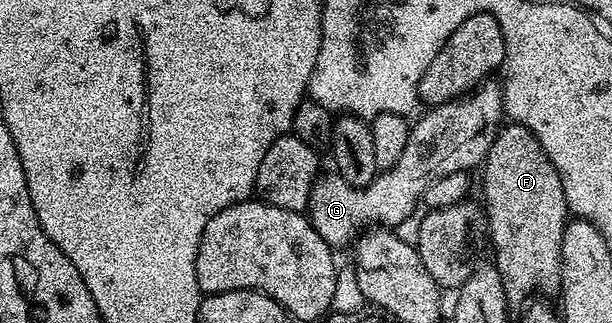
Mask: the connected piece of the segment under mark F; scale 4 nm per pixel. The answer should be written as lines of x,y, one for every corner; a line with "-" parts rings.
508,123
503,126
496,133
492,145
489,147
488,153
485,155
482,162
482,170
484,169
484,201
482,200
482,213
486,218
486,225
488,221
488,233
492,236
492,249
496,252
494,264
498,275
502,275
502,287
504,294
508,300
509,306
516,307
519,301
527,302
528,296
531,293
552,293
552,295
559,294
560,291
560,256
562,255
562,239
564,238
564,227
570,220
568,211
568,204
566,203
566,195
562,191
562,179
558,175
558,171
554,167
554,163
550,163
548,158
548,150
543,149
538,143
531,131
526,127
517,125
515,123

